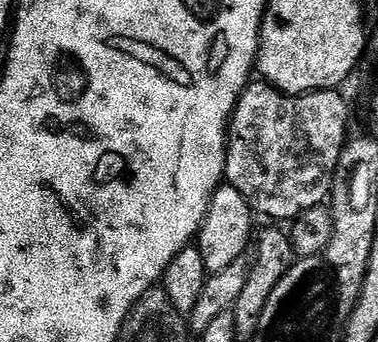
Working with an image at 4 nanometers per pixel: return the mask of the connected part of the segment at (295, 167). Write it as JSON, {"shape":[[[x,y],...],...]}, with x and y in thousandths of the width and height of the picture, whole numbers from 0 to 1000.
{"shape":[[[698,237],[661,240],[648,257],[606,354],[593,532],[632,553],[683,632],[772,646],[812,611],[852,602],[873,579],[886,544],[881,497],[902,477],[902,450],[926,392],[923,313],[902,272],[884,260],[825,266],[810,278],[751,278]]]}

